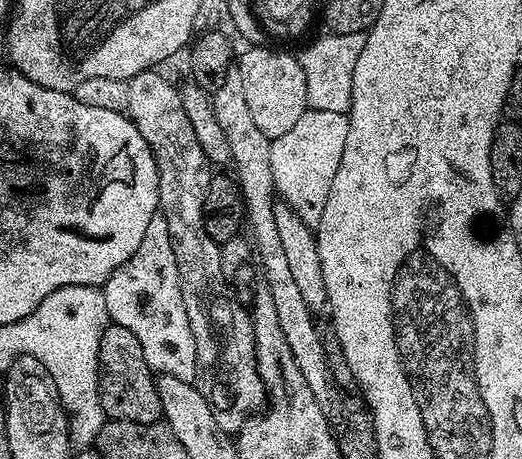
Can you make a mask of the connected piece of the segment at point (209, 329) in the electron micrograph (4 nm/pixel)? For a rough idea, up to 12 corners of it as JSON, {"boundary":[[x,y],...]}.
{"boundary":[[129,78],[128,121],[158,164],[193,384],[234,435],[267,404],[250,309],[204,231],[212,166],[179,86]]}

